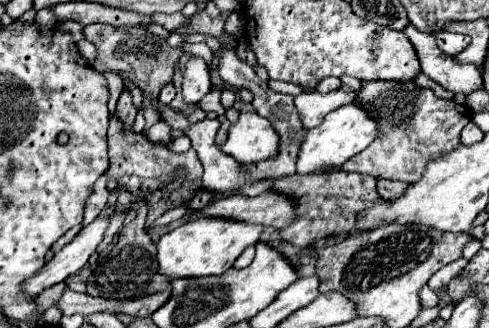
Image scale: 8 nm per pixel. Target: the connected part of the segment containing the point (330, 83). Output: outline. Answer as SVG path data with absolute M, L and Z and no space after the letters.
M325 77L317 83L317 91L319 93L329 93L329 91L337 91L341 87L341 79L339 77Z

